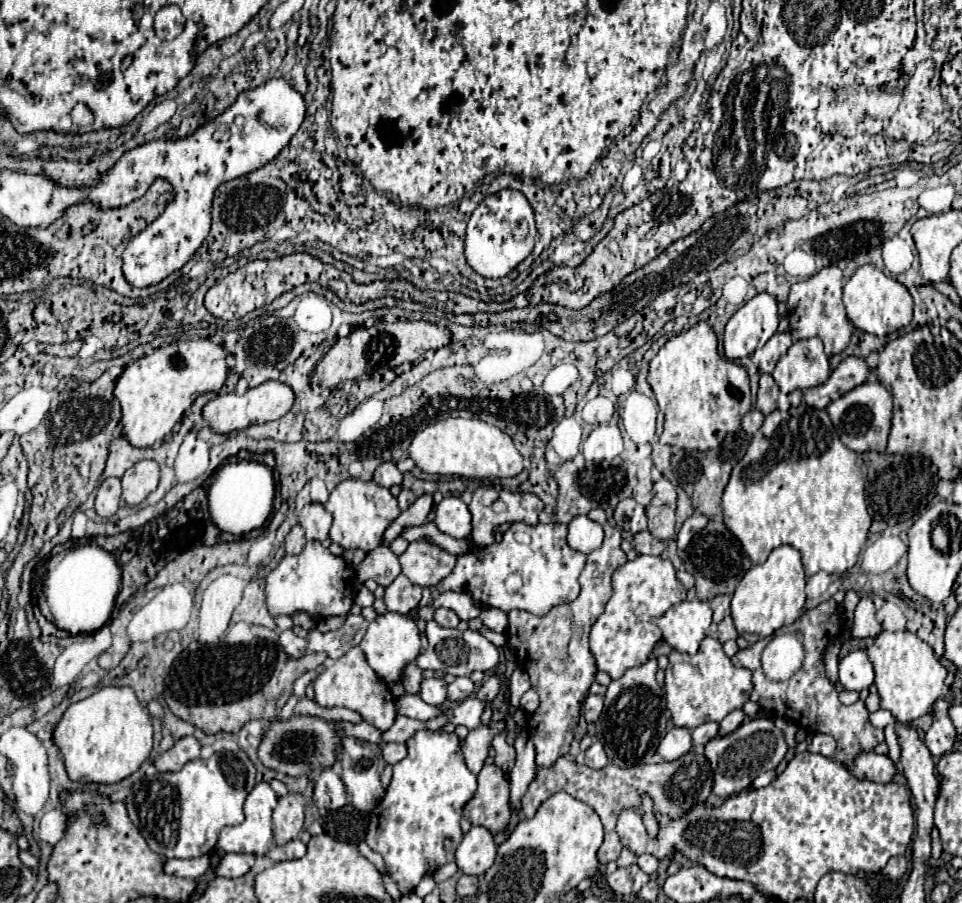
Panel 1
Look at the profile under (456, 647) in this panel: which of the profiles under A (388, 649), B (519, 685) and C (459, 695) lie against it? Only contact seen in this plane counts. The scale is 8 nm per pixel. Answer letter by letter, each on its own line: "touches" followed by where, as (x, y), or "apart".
A: touches (421, 649)
B: apart
C: touches (463, 676)

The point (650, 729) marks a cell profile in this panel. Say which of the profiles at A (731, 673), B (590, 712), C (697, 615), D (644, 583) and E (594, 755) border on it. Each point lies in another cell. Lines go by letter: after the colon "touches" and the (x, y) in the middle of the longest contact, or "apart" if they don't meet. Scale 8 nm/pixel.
A: touches (666, 702)
B: touches (601, 711)
C: touches (667, 644)
D: touches (639, 665)
E: touches (603, 748)

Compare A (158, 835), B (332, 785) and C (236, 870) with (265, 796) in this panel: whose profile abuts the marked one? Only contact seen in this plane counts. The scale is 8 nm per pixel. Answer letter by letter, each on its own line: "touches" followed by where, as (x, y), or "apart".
A: touches (240, 822)
B: apart
C: touches (241, 853)

